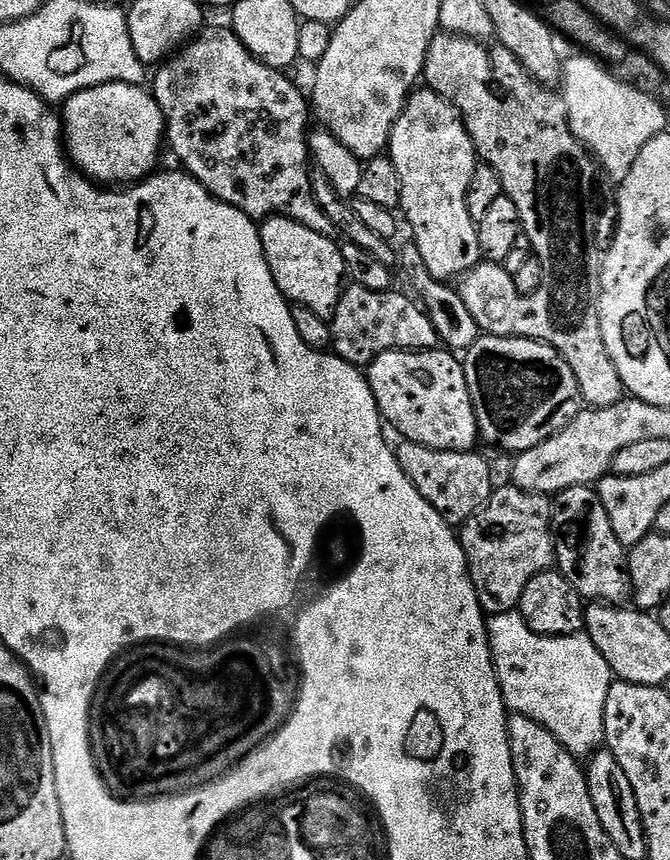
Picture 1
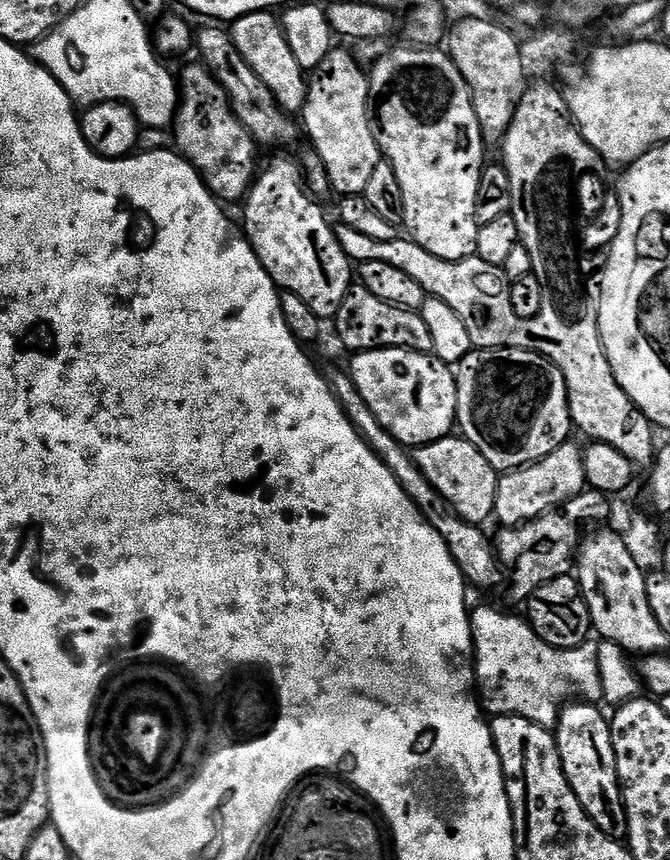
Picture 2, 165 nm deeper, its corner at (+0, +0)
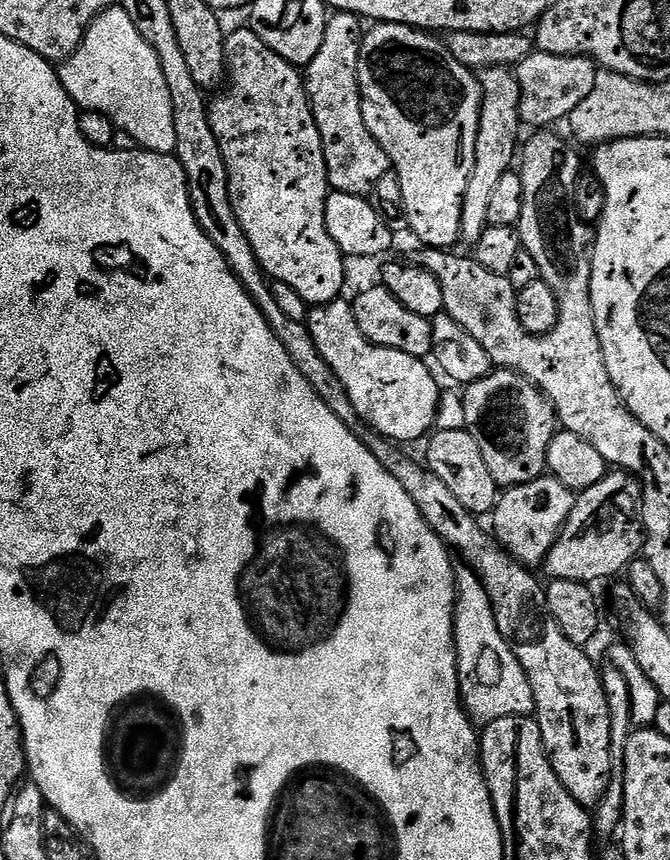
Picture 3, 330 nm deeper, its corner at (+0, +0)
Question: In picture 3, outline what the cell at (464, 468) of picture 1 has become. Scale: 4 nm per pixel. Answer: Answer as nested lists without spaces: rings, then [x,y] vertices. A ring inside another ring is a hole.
[[[460,426],[448,428],[445,432],[436,430],[431,433],[427,444],[426,467],[438,478],[442,478],[442,483],[450,489],[450,494],[454,494],[454,498],[458,498],[458,502],[462,502],[462,506],[466,506],[466,510],[470,510],[477,518],[491,514],[502,489],[496,483],[494,474],[490,474],[486,458],[482,458],[482,450],[472,435]]]

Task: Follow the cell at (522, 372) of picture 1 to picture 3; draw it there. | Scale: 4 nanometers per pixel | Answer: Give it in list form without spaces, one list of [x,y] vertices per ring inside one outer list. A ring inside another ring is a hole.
[[[496,368],[486,378],[467,385],[463,392],[463,427],[478,442],[482,458],[486,458],[486,466],[501,489],[534,482],[545,475],[547,451],[557,434],[558,421],[554,406],[544,393],[523,374],[508,368]]]

